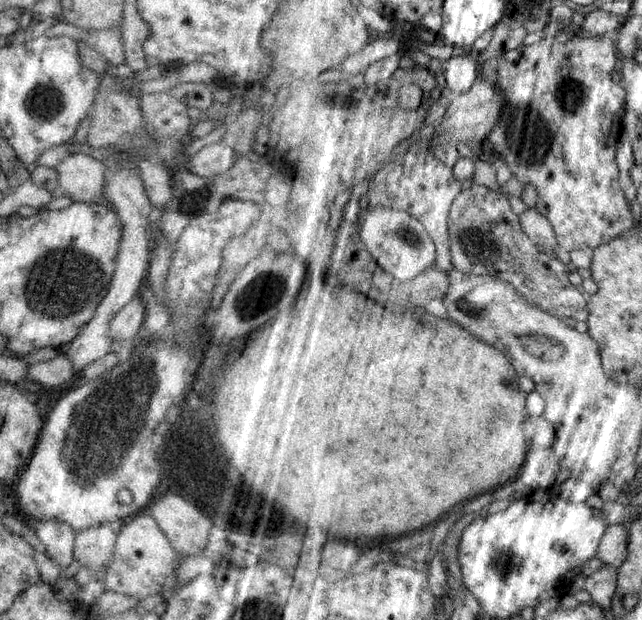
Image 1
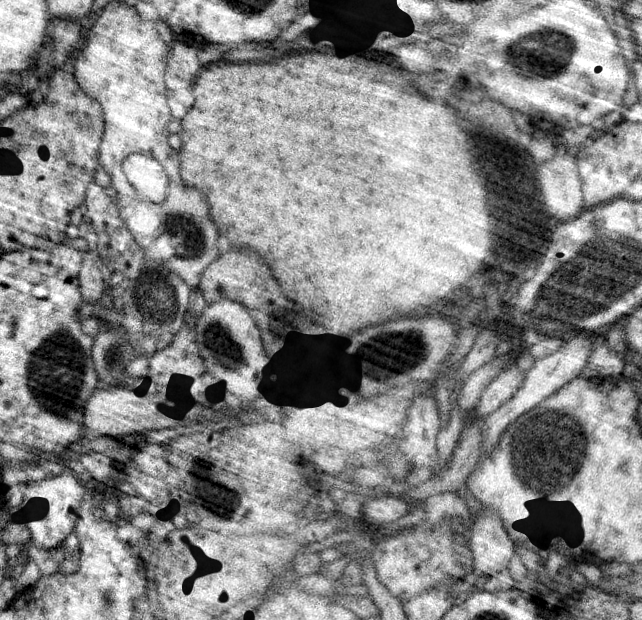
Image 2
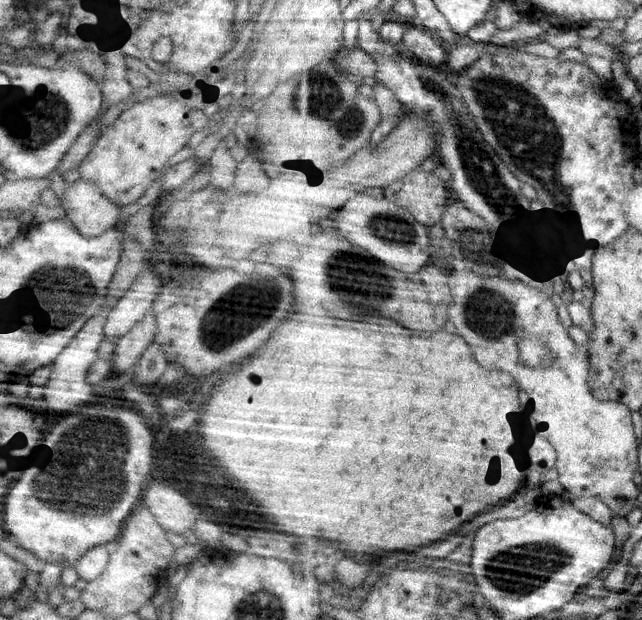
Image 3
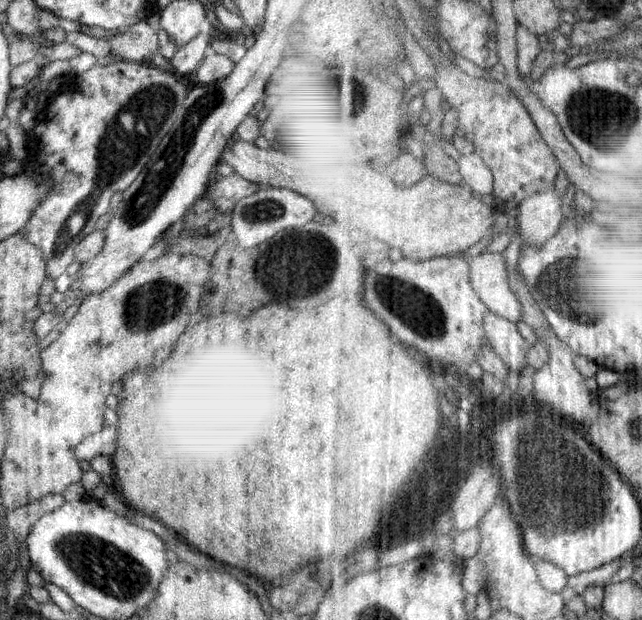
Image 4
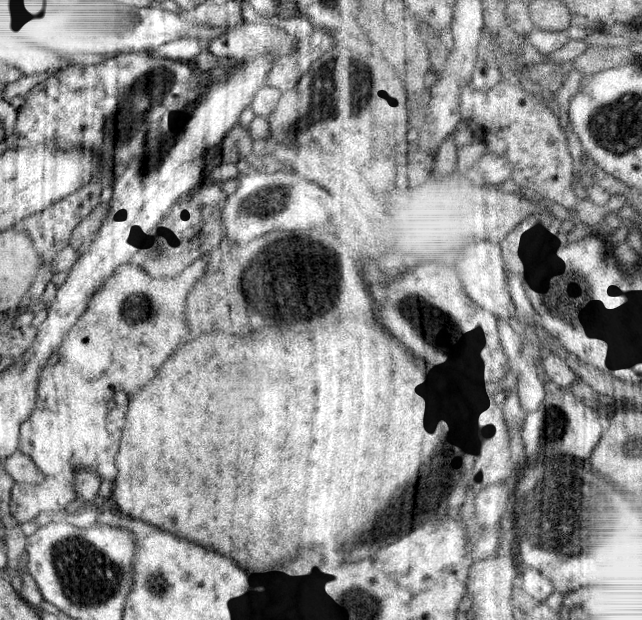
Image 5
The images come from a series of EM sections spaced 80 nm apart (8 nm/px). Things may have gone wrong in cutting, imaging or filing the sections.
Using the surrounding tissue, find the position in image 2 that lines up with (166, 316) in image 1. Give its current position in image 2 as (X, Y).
(475, 374)

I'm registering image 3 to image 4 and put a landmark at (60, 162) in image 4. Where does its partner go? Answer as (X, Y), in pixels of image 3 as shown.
(596, 157)

